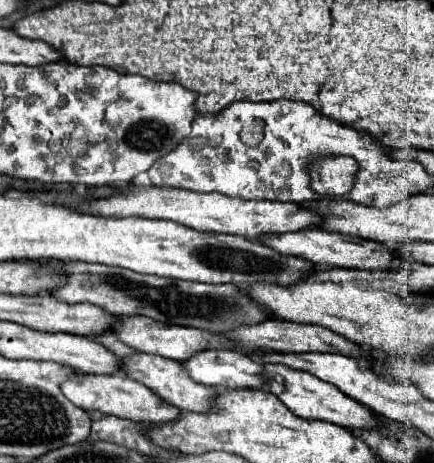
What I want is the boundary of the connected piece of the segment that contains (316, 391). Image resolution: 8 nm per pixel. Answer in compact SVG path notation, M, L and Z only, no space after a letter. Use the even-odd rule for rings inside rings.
M265 364L265 376L269 376L269 388L267 392L275 394L293 414L305 418L305 420L325 420L333 422L337 426L349 428L349 430L375 430L381 428L381 422L377 420L377 414L371 412L367 406L359 404L357 400L345 396L341 390L337 390L333 384L327 384L313 374L297 372L291 368L285 368L281 364Z

